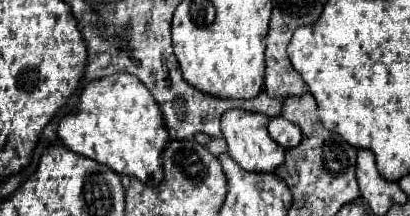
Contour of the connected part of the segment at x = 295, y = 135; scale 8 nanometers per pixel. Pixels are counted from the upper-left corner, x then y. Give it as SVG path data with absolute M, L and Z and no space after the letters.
M277 115L277 117L273 117L273 119L269 121L269 135L271 135L281 147L285 147L285 149L299 145L299 141L301 141L301 137L303 137L301 129L299 129L295 123L291 123L291 121L287 121L285 117L281 117L281 115Z

